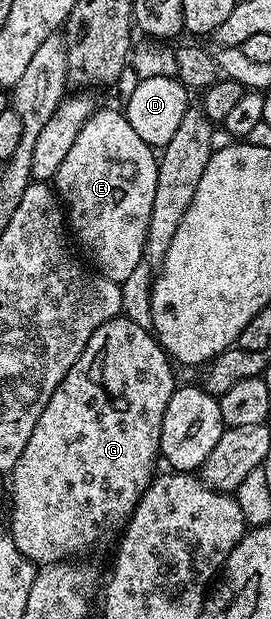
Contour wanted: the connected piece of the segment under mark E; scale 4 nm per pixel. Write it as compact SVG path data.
M98 107L93 117L79 130L79 138L71 145L71 151L55 177L55 191L67 213L67 224L72 235L85 247L93 259L92 267L100 275L116 284L123 283L145 260L145 239L147 226L151 222L151 202L155 202L158 157L154 149L143 142L132 130L124 111Z

